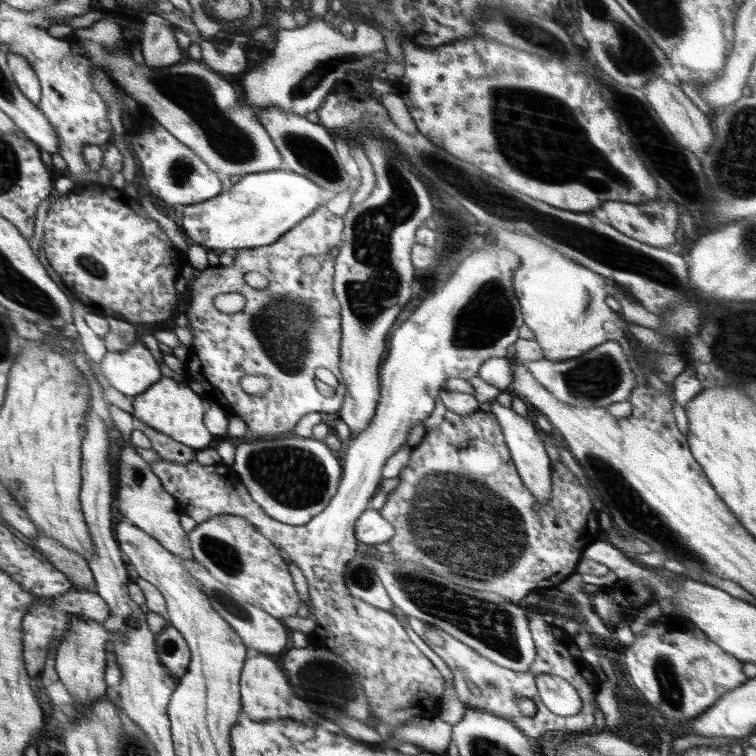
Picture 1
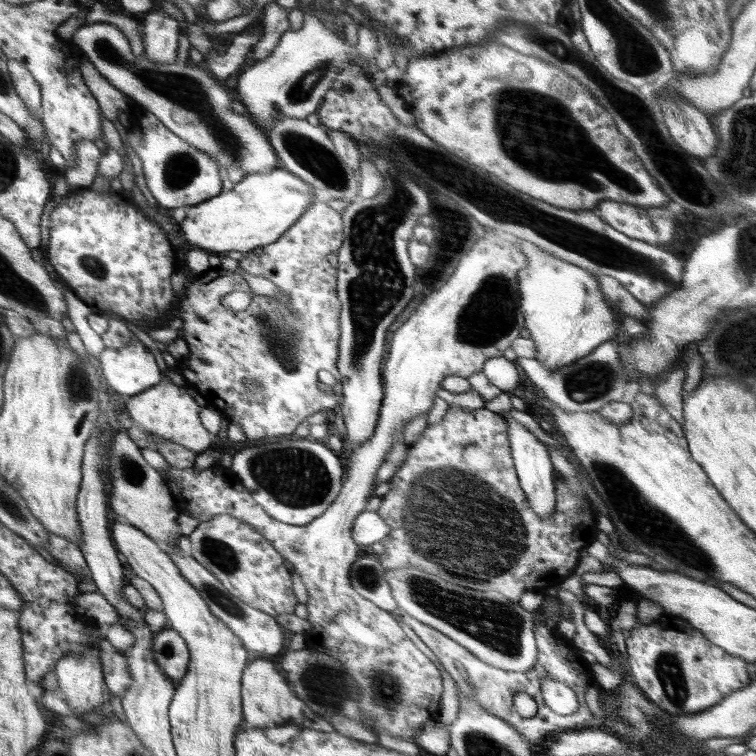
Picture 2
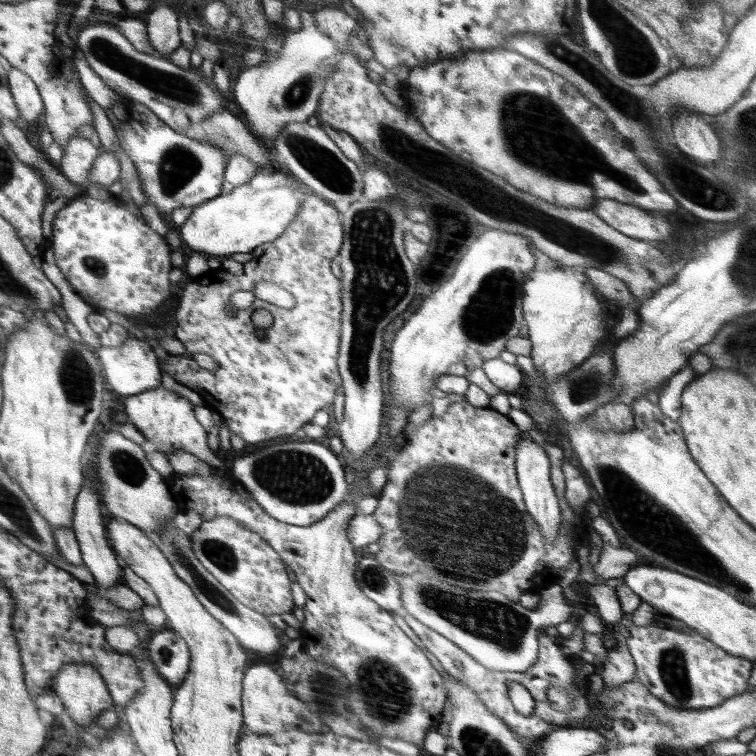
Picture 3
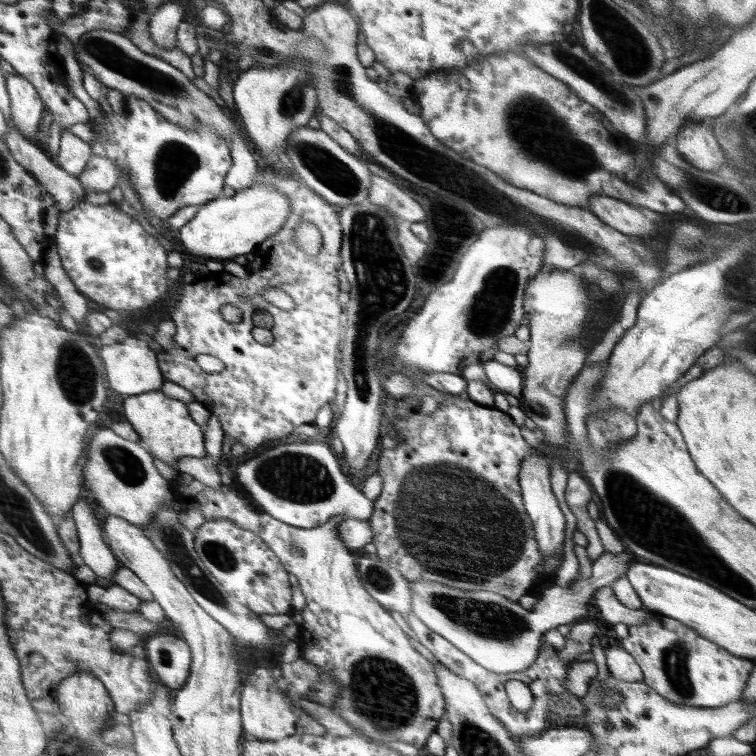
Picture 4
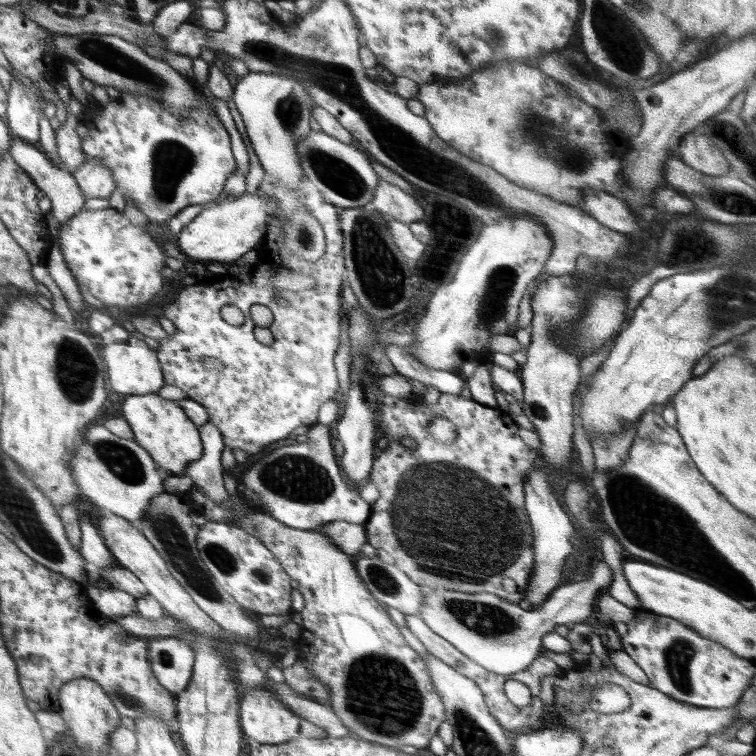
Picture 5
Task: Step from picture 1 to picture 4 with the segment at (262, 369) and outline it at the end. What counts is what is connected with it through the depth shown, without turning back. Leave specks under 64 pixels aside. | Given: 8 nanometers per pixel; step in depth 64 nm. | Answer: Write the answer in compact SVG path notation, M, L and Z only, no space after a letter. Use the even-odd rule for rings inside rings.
M300 186L296 192L290 194L286 194L287 199L290 203L290 210L287 219L284 221L283 227L279 230L278 233L272 235L270 239L266 239L260 247L257 248L255 252L255 259L252 261L247 267L246 270L248 272L248 276L246 278L239 278L232 275L228 275L226 272L223 272L221 275L217 275L217 277L212 277L206 275L206 278L202 278L202 280L198 280L200 284L194 284L194 286L186 286L184 288L184 294L182 294L182 298L180 298L180 302L176 306L176 310L172 312L172 321L176 324L176 333L173 336L174 340L174 348L170 350L164 349L161 353L158 354L158 363L160 366L160 370L162 371L162 376L164 380L170 380L170 382L175 382L180 386L186 388L186 390L190 390L192 394L194 394L195 400L197 400L201 405L204 405L206 409L208 409L211 414L214 416L218 416L218 420L220 422L223 435L228 437L227 442L230 445L236 444L239 442L240 444L244 444L247 446L248 451L256 450L259 445L263 444L264 442L270 442L270 440L276 440L277 438L284 438L288 437L291 433L294 432L295 428L302 426L303 424L310 424L313 422L313 419L317 415L318 410L323 404L326 403L334 403L335 400L335 390L336 384L338 384L338 372L339 369L337 367L337 360L339 358L339 349L340 344L342 342L342 325L343 325L343 313L342 313L342 306L338 300L338 295L340 294L340 281L338 281L338 276L336 273L338 270L341 269L341 246L342 246L342 239L343 239L343 232L341 229L340 224L340 217L339 211L340 209L337 205L330 204L326 202L319 194L316 194L314 190L312 190L308 186ZM299 220L304 222L308 221L314 223L320 234L323 238L323 243L320 249L320 252L315 254L314 256L308 256L303 250L300 250L295 244L295 228L299 226ZM269 288L279 288L280 290L284 291L285 293L292 298L294 301L293 310L281 310L276 309L272 304L269 304L262 298L261 294ZM246 294L246 296L251 297L250 300L246 300L246 302L241 302L240 295ZM227 304L231 304L236 308L242 310L242 319L241 322L238 324L230 324L224 320L221 315L220 308ZM256 308L264 308L264 311L269 312L274 319L274 326L270 328L274 336L274 341L270 345L264 345L258 343L252 337L252 330L254 328L252 322L252 315ZM198 354L207 354L210 356L214 356L217 359L221 360L224 363L224 369L220 372L208 372L206 373L203 371L200 366L198 366L196 362L196 355Z

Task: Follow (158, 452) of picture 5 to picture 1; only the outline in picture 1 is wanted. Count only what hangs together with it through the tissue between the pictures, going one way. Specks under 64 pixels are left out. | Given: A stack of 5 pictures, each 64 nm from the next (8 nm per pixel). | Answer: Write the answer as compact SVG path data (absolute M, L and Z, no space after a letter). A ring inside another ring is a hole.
M162 377L140 395L133 397L131 415L170 438L195 450L201 450L213 446L216 442L214 438L217 438L208 432L203 423L206 406L207 403L192 391L187 383L179 383L171 377Z

